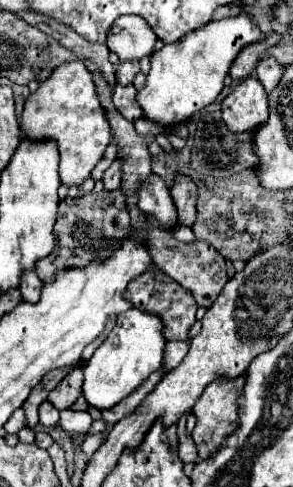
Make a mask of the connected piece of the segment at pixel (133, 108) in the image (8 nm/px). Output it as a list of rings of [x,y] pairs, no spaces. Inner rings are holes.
[[[117,83],[115,93],[113,93],[113,105],[115,105],[115,109],[117,109],[127,121],[131,121],[131,123],[143,117],[143,111],[141,111],[141,107],[139,107],[139,103],[137,103],[137,89],[135,89],[133,85],[121,87],[121,85]]]

